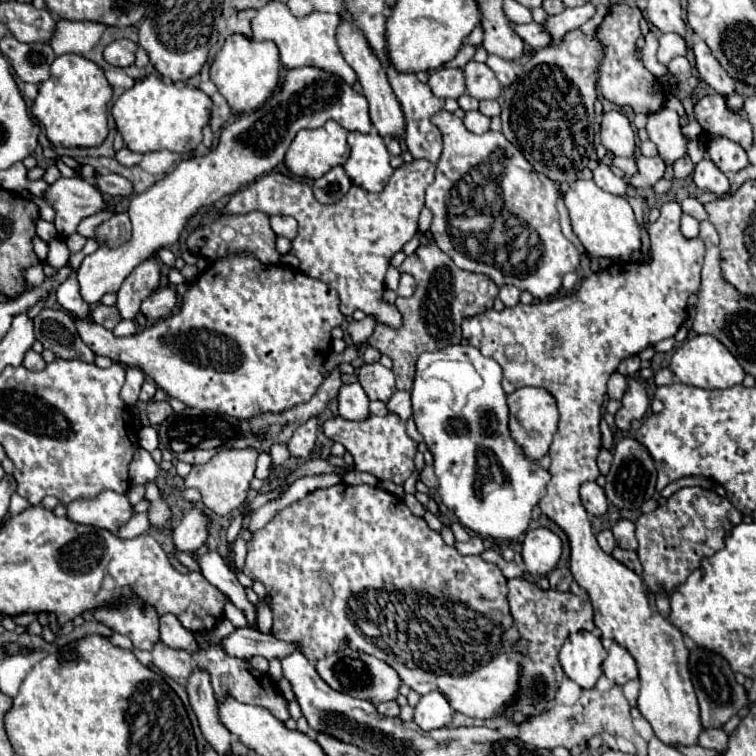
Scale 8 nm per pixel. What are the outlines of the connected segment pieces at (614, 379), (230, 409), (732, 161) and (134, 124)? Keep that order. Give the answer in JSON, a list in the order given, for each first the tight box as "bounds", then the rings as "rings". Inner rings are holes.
[{"bounds":[607,373,627,401],"rings":[[[613,373],[607,385],[609,385],[609,391],[607,391],[609,399],[621,401],[621,397],[623,397],[623,393],[625,393],[625,389],[627,389],[627,379],[625,379],[621,373]]]},{"bounds":[75,255,343,419],"rings":[[[225,255],[211,263],[207,271],[189,285],[181,307],[153,327],[129,337],[115,337],[97,323],[75,319],[77,331],[95,355],[105,355],[115,363],[137,367],[147,373],[157,387],[169,397],[183,401],[187,407],[201,411],[217,411],[237,419],[253,419],[261,413],[279,413],[299,403],[307,403],[315,395],[323,375],[319,367],[325,363],[331,347],[331,331],[343,323],[339,311],[339,295],[333,287],[319,279],[311,279],[289,265],[263,265],[259,259],[245,255]]]},{"bounds":[705,137,749,173],"rings":[[[715,137],[715,139],[705,141],[705,149],[707,149],[711,161],[723,173],[737,173],[749,165],[745,149],[725,137]]]},{"bounds":[111,75,213,153],"rings":[[[149,75],[127,89],[113,105],[111,115],[117,123],[117,131],[123,135],[127,149],[135,153],[149,153],[167,149],[173,153],[185,153],[195,149],[203,139],[203,127],[209,123],[213,101],[197,87],[183,83],[165,83],[157,75]]]}]

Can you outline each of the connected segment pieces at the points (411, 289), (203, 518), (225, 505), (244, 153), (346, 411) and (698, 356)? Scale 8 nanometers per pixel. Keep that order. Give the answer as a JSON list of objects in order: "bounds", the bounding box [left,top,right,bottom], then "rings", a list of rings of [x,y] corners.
[{"bounds":[397,273,415,297],"rings":[[[401,273],[401,281],[399,281],[399,289],[397,295],[401,297],[411,297],[415,293],[415,279],[407,273]]]},{"bounds":[173,507,211,553],"rings":[[[193,507],[189,513],[185,513],[181,523],[173,529],[175,549],[185,553],[197,551],[207,541],[209,525],[211,525],[211,519],[201,509]]]},{"bounds":[185,447,259,515],"rings":[[[247,447],[247,451],[221,451],[209,463],[191,467],[191,473],[185,479],[185,487],[197,489],[203,495],[205,507],[215,511],[217,515],[227,515],[245,503],[249,483],[255,473],[257,457],[259,451],[251,451],[251,447]]]},{"bounds":[77,67,373,305],"rings":[[[317,67],[291,69],[285,75],[283,87],[277,91],[277,95],[271,97],[271,105],[265,103],[261,111],[237,117],[233,123],[223,127],[219,143],[213,151],[181,161],[151,189],[131,199],[131,239],[115,249],[99,247],[95,253],[87,255],[81,263],[81,269],[77,269],[77,281],[83,301],[95,305],[105,293],[117,293],[125,277],[139,263],[153,257],[161,247],[173,245],[181,237],[187,221],[201,207],[237,193],[247,183],[273,171],[279,163],[283,163],[283,157],[297,131],[323,127],[329,119],[337,121],[347,131],[369,133],[373,129],[367,99],[353,91],[353,87],[349,87],[343,79]]]},{"bounds":[339,383,369,421],"rings":[[[359,383],[343,385],[339,391],[339,415],[351,421],[363,421],[369,417],[369,397]]]},{"bounds":[669,335,745,389],"rings":[[[695,335],[681,343],[669,363],[669,369],[675,373],[675,377],[693,387],[703,387],[703,389],[727,389],[733,385],[743,383],[745,371],[737,363],[737,359],[727,351],[727,347],[717,341],[713,335]]]}]

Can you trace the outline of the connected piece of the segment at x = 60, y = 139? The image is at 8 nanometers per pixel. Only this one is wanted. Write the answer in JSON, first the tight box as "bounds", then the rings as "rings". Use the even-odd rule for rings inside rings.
{"bounds":[31,55,113,147],"rings":[[[59,55],[51,63],[51,77],[39,85],[39,95],[31,107],[31,113],[45,125],[47,139],[55,147],[97,147],[105,141],[107,105],[113,89],[107,83],[101,67],[81,55]]]}

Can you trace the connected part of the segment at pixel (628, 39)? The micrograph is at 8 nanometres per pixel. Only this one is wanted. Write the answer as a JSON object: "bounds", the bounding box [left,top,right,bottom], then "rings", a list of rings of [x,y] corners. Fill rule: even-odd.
{"bounds":[597,3,665,113],"rings":[[[611,3],[609,5],[609,13],[603,21],[603,25],[599,27],[597,35],[603,43],[603,61],[601,61],[601,69],[599,69],[599,93],[623,107],[631,107],[635,113],[657,113],[661,111],[663,103],[665,103],[665,87],[663,81],[659,81],[653,73],[649,73],[641,61],[641,53],[635,51],[635,41],[639,39],[641,31],[639,31],[639,19],[641,19],[641,11],[637,7],[631,7],[627,3]]]}

